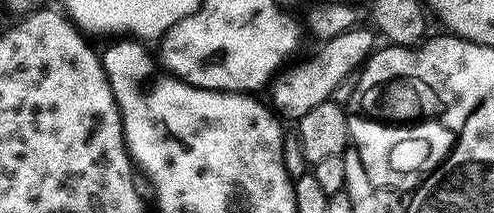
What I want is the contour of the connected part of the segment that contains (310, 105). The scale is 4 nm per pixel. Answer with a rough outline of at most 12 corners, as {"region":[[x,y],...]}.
{"region":[[361,25],[271,83],[272,110],[296,121],[374,50]]}

